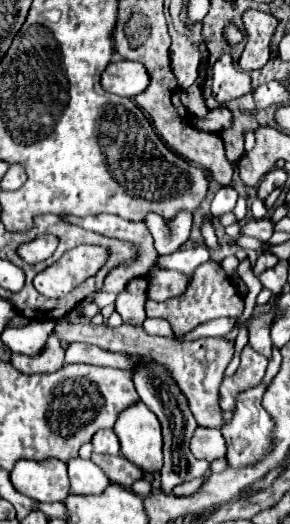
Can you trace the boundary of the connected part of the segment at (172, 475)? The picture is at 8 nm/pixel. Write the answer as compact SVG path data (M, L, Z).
M136 356L134 360L138 360L138 364L132 370L132 380L134 380L136 392L138 392L140 400L144 404L148 404L148 408L158 416L158 420L162 424L162 434L164 434L164 448L162 448L164 464L160 470L162 490L172 490L176 484L204 476L204 468L210 468L210 464L206 460L198 460L190 454L190 440L192 440L198 424L190 412L188 398L182 394L182 390L178 388L176 380L170 376L170 372L166 370L164 364L156 362L152 358L144 358L144 356Z

